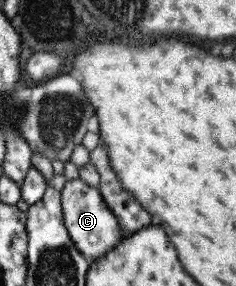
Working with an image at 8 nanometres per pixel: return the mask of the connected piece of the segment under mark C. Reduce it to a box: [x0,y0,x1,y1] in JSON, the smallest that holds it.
[60,178,129,262]

